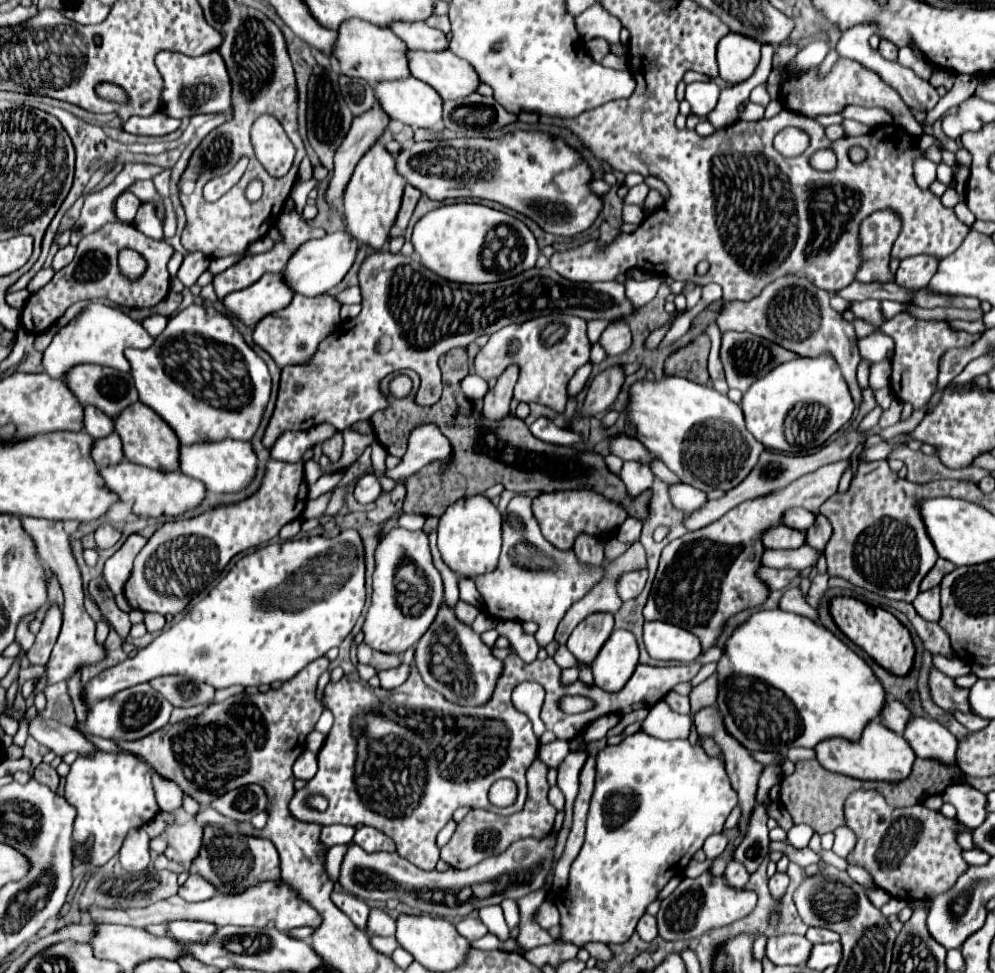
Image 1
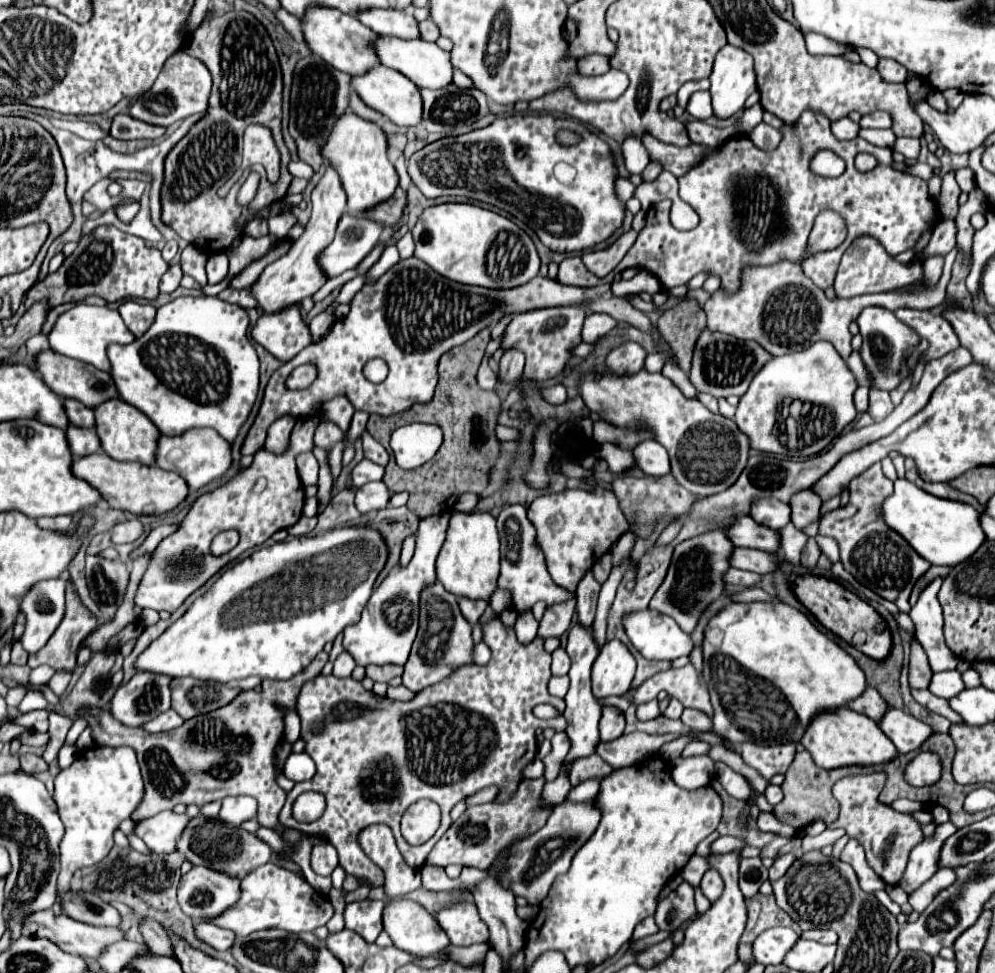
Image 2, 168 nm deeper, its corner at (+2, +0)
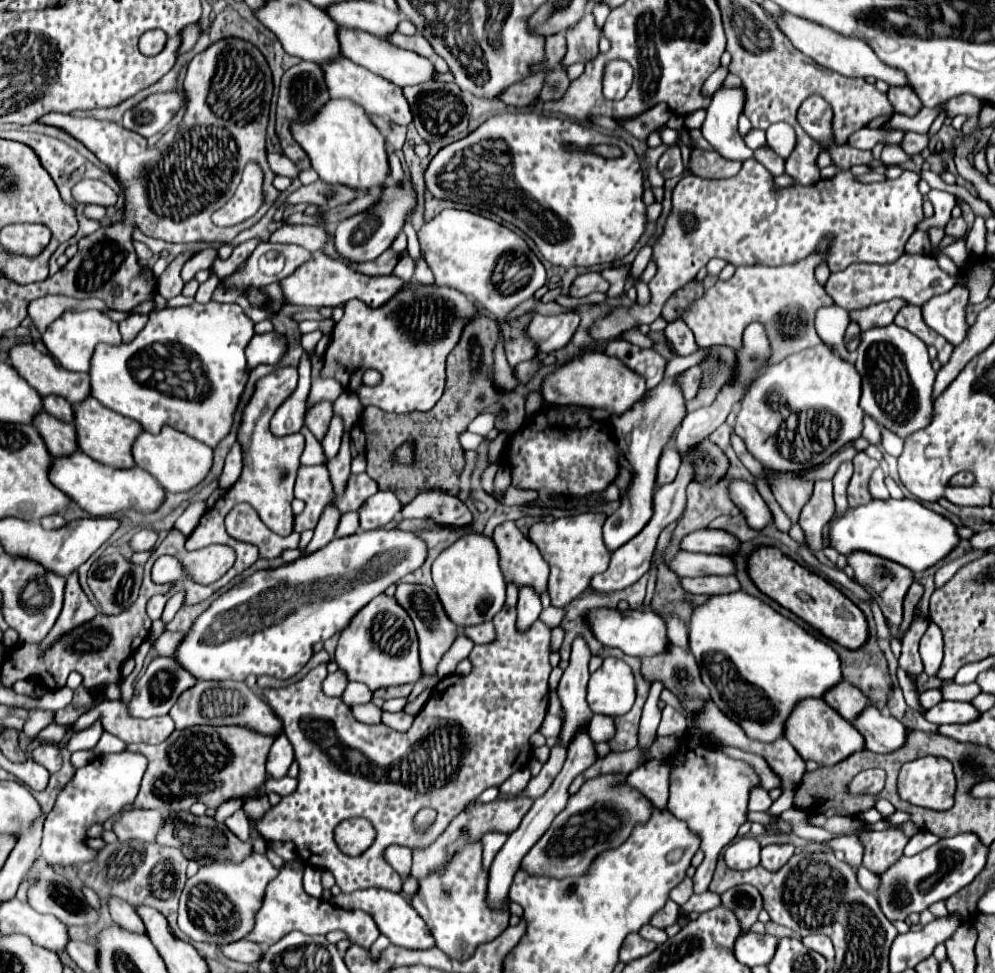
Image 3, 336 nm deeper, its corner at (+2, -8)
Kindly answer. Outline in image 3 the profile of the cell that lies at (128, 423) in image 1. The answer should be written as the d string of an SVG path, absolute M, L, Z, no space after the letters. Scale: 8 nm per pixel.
M86 398L86 402L74 404L74 428L76 428L76 442L80 452L88 454L92 460L114 466L114 468L132 468L132 444L136 436L142 432L142 426L136 420L120 416L108 408L104 408L96 398Z

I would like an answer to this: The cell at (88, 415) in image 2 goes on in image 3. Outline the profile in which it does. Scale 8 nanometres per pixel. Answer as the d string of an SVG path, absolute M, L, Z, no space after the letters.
M48 396L48 398L42 398L42 408L52 414L54 418L62 420L62 422L68 422L72 424L74 422L74 414L72 414L72 404L60 396Z

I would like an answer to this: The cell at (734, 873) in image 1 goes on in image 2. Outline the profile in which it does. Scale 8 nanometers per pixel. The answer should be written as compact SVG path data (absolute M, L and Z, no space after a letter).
M708 870L700 882L702 892L706 894L706 898L710 902L716 902L716 898L720 898L720 894L724 892L724 880L720 878L720 874L716 870Z

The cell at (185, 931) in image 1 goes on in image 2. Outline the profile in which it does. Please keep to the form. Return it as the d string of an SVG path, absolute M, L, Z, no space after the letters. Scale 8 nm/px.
M212 922L194 924L194 934L198 940L206 942L214 950L228 950L232 946L232 942L236 940L236 934L232 930L224 930Z

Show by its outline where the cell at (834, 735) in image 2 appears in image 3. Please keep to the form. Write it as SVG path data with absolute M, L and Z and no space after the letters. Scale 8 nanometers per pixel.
M804 698L804 702L796 704L796 710L792 710L792 718L788 718L788 726L784 728L784 738L804 760L814 760L820 766L834 766L852 752L864 750L864 738L860 732L836 714L836 710L832 710L822 698Z

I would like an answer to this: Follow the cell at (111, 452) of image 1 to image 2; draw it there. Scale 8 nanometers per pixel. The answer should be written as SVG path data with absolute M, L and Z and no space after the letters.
M70 424L66 434L68 434L68 442L70 442L70 450L72 450L74 458L82 458L82 456L88 456L88 454L94 454L94 452L102 450L100 438L94 430L76 428L76 426Z

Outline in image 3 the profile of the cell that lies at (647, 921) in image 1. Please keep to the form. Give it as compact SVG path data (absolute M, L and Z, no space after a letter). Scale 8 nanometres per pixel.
M646 924L646 926L640 930L640 936L646 938L646 940L650 940L650 942L656 942L656 944L664 944L666 938L668 938L664 930L654 928L654 926L650 926L650 924Z

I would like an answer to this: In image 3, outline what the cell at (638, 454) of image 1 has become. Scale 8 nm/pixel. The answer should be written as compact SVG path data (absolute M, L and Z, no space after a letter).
M664 448L660 464L658 464L656 484L664 486L664 484L672 482L676 478L676 474L678 474L678 468L680 468L680 454L674 448Z

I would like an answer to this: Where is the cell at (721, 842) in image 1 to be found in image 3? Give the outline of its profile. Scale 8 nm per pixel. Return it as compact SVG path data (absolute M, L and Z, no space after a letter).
M744 836L726 846L724 858L732 870L748 870L760 864L760 844L752 836Z

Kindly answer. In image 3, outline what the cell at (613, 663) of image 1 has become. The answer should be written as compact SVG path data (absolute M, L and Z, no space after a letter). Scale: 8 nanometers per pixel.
M606 658L604 664L590 676L588 682L588 706L594 714L622 716L634 704L636 688L634 676L626 662Z

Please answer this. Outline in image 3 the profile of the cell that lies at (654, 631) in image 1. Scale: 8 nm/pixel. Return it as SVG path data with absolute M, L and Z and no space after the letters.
M596 608L590 610L588 618L588 628L596 636L596 640L604 646L610 648L620 648L628 656L656 656L668 648L668 636L666 636L666 626L662 618L652 612L652 610L614 610L614 608Z

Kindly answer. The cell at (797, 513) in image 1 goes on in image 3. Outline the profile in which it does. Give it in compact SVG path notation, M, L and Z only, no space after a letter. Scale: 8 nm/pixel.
M730 480L728 492L732 496L732 502L740 508L740 512L746 516L752 528L762 530L766 524L772 522L772 514L764 504L762 496L758 494L758 490L754 488L754 484L746 480Z

